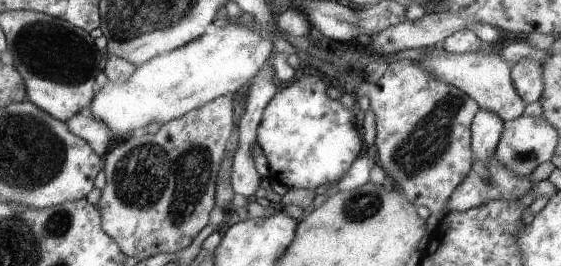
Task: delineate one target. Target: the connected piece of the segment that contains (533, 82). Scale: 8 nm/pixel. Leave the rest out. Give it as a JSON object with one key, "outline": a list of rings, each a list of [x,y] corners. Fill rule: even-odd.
{"outline":[[[521,59],[514,64],[511,71],[514,77],[514,85],[523,103],[529,105],[538,101],[543,94],[543,65],[535,59]]]}

